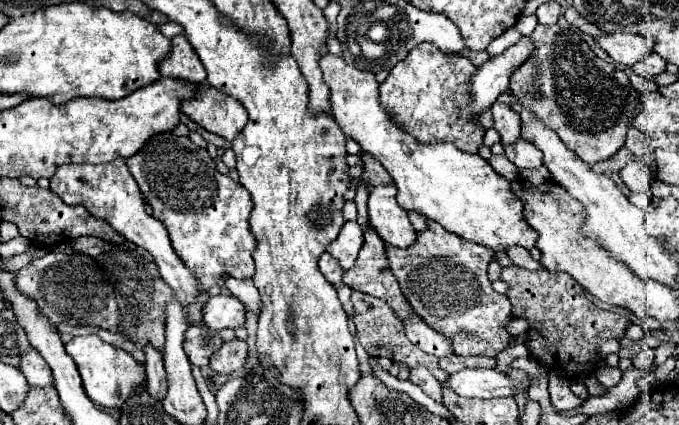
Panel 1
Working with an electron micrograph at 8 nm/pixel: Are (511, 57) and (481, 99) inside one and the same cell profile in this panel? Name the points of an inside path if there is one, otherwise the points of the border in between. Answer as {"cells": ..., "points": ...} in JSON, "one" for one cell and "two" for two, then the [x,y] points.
{"cells":"one","points":[[487,82]]}

